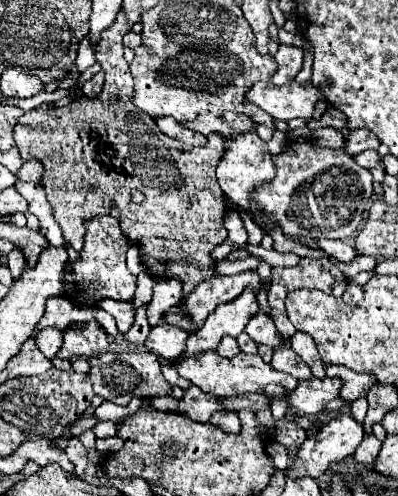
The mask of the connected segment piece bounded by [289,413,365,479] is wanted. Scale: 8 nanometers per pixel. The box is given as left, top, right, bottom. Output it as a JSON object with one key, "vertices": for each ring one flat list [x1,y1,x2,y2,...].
{"vertices":[[339,413,335,419,331,419,327,425,323,425,315,437,307,439,301,445,301,449,297,451,297,461,293,463,289,475,291,477,313,477,313,479,317,479,321,473,329,471,335,461,343,461,345,457,353,455,353,451,363,441,363,437,365,437,363,425,359,421,355,421,353,415]]}

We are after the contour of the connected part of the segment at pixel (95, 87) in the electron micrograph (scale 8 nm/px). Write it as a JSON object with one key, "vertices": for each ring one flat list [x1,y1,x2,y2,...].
{"vertices":[[99,71,99,73,95,73,85,85,83,85,83,93,87,95,87,97,97,97,99,93,101,93,101,89,103,89,103,71]]}

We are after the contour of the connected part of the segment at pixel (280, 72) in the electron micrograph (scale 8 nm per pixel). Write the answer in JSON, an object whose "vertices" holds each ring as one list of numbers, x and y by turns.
{"vertices":[[279,45,279,51,275,53,277,61,277,71,273,73,271,81,273,85,285,85,295,79,295,75,303,67,303,49,299,47,289,47,289,45]]}

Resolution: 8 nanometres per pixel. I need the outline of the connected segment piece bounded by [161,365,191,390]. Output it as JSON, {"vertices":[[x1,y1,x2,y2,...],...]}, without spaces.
{"vertices":[[163,365,161,371,162,375,171,386,178,386,183,390,187,390,191,386,191,382,181,377,175,367]]}

